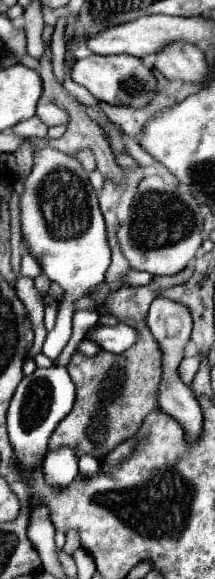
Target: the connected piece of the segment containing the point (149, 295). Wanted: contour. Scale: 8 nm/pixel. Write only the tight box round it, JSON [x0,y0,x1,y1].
[49,267,193,461]

